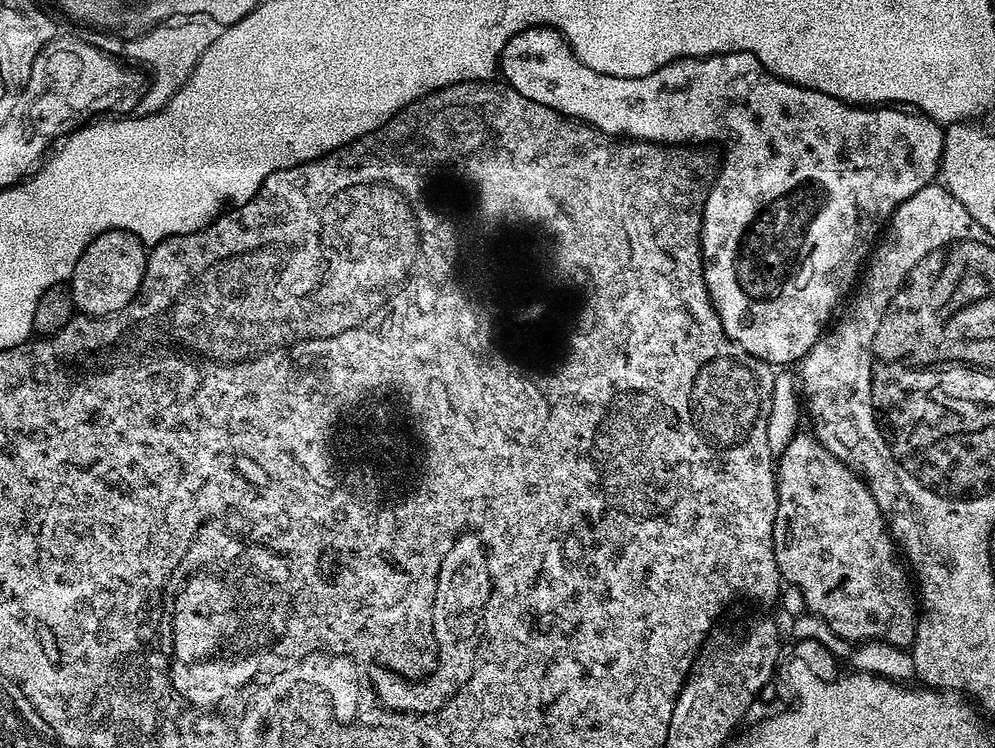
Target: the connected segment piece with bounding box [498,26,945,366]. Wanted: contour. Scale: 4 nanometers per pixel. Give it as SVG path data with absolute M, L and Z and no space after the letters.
M537 26L514 34L514 38L506 42L500 55L498 72L503 83L509 88L518 90L522 98L530 98L530 102L550 106L555 112L571 116L573 120L578 120L582 124L591 124L599 132L604 132L613 138L647 140L650 144L669 146L718 142L724 147L724 164L722 160L716 174L716 181L708 192L704 203L704 221L700 227L700 254L704 257L706 286L726 334L734 343L742 346L742 350L754 354L754 358L764 360L773 366L792 364L795 360L796 363L803 361L808 351L819 342L820 337L829 327L834 316L832 311L839 306L840 299L844 295L847 297L853 291L861 275L862 265L869 259L882 229L892 219L892 212L902 202L906 202L906 198L918 194L918 190L933 183L940 172L945 129L929 116L915 110L905 110L900 106L880 106L880 130L824 130L824 134L816 134L816 118L820 118L824 113L825 97L822 92L798 87L797 84L778 79L762 66L761 60L756 55L749 52L728 52L726 55L710 57L686 56L683 60L671 60L666 66L654 70L654 74L646 74L642 78L614 78L610 74L598 74L596 70L590 70L577 58L574 50L556 29Z

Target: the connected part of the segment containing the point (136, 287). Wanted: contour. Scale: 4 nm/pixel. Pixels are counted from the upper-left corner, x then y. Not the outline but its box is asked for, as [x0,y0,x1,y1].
[70,230,145,318]

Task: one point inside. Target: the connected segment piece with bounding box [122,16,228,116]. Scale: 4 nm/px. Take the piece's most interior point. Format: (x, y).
(171, 51)

